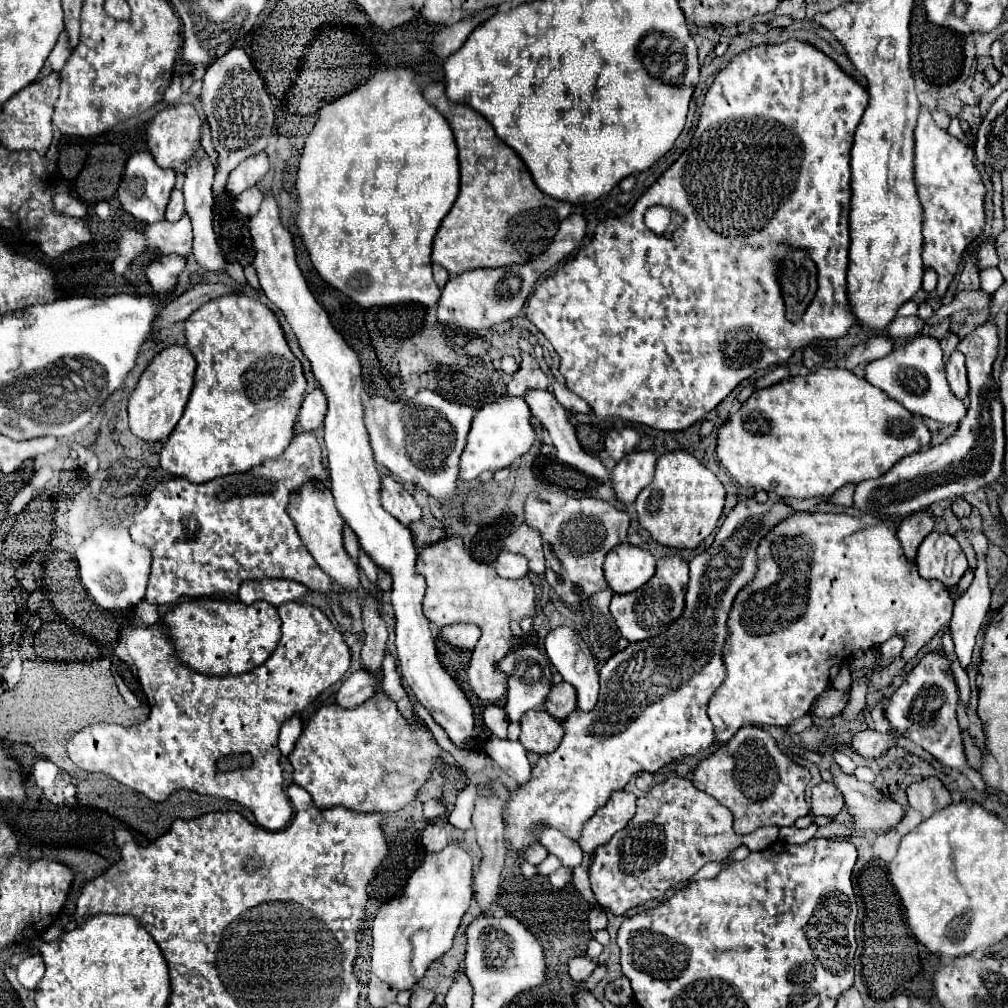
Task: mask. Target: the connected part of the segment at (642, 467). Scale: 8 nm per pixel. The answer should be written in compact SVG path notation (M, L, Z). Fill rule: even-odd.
M632 451L612 469L612 487L622 503L634 503L638 491L650 485L656 467L652 451Z

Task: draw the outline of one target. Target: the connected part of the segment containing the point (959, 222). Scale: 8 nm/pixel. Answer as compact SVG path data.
M922 107L918 125L914 131L916 139L916 173L914 181L924 207L922 235L922 259L924 267L932 267L938 273L938 295L948 289L964 249L982 233L984 227L984 183L974 165L974 149L966 147L960 139L940 129L928 109Z

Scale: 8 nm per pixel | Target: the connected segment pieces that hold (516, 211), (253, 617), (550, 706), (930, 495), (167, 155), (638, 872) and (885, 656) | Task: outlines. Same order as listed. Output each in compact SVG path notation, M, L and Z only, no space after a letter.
M430 83L422 87L422 95L430 99L430 103L438 107L440 113L450 123L458 147L458 161L460 161L460 193L448 215L442 219L442 225L438 227L438 233L434 237L432 263L442 265L450 273L450 277L456 277L464 271L472 271L478 267L522 265L538 257L542 251L546 251L546 247L552 243L560 227L560 219L564 221L572 213L572 205L566 201L552 199L548 195L544 197L544 193L532 181L532 175L524 165L524 161L522 159L518 161L518 153L506 147L506 143L502 147L502 141L496 137L496 131L478 111L462 103L452 103L444 93L444 83Z
M192 599L176 603L162 617L164 631L176 651L182 665L208 677L240 675L262 665L280 641L280 617L274 605L256 601L244 605L242 601L214 601L214 599Z
M562 681L552 687L552 691L544 703L544 709L552 717L562 721L562 719L566 719L566 715L570 715L576 709L576 703L578 703L578 697L576 697L574 687L570 687L570 683Z
M994 319L978 325L958 343L958 351L966 355L970 381L970 405L958 431L942 445L904 457L878 479L862 481L854 493L854 509L872 515L910 515L946 497L974 493L1000 477L1004 477L1004 409L998 397L998 387L992 379L992 363L998 355L998 327Z
M172 105L162 109L146 129L148 151L154 155L156 163L164 169L174 169L178 175L186 175L188 159L194 159L198 149L202 147L202 119L192 105Z
M670 777L652 785L642 797L636 799L636 805L638 811L628 821L628 825L614 833L614 837L606 845L600 845L594 851L594 859L588 871L590 885L598 903L604 909L610 909L614 915L624 915L628 909L642 905L650 899L662 899L668 889L686 883L706 863L724 861L728 853L734 851L738 845L748 845L750 851L760 851L770 847L778 839L778 827L758 829L756 833L750 833L746 837L736 835L732 829L732 813L710 795L698 791L686 777Z
M894 637L894 639L888 639L886 643L880 645L880 651L882 651L882 661L880 661L880 667L888 665L896 655L900 655L900 651L904 649L906 641L902 637Z

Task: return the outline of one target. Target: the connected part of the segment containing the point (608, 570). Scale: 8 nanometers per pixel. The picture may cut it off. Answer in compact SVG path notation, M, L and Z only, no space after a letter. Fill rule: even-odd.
M620 543L606 555L604 575L614 593L632 593L650 581L656 569L652 553L632 545Z

